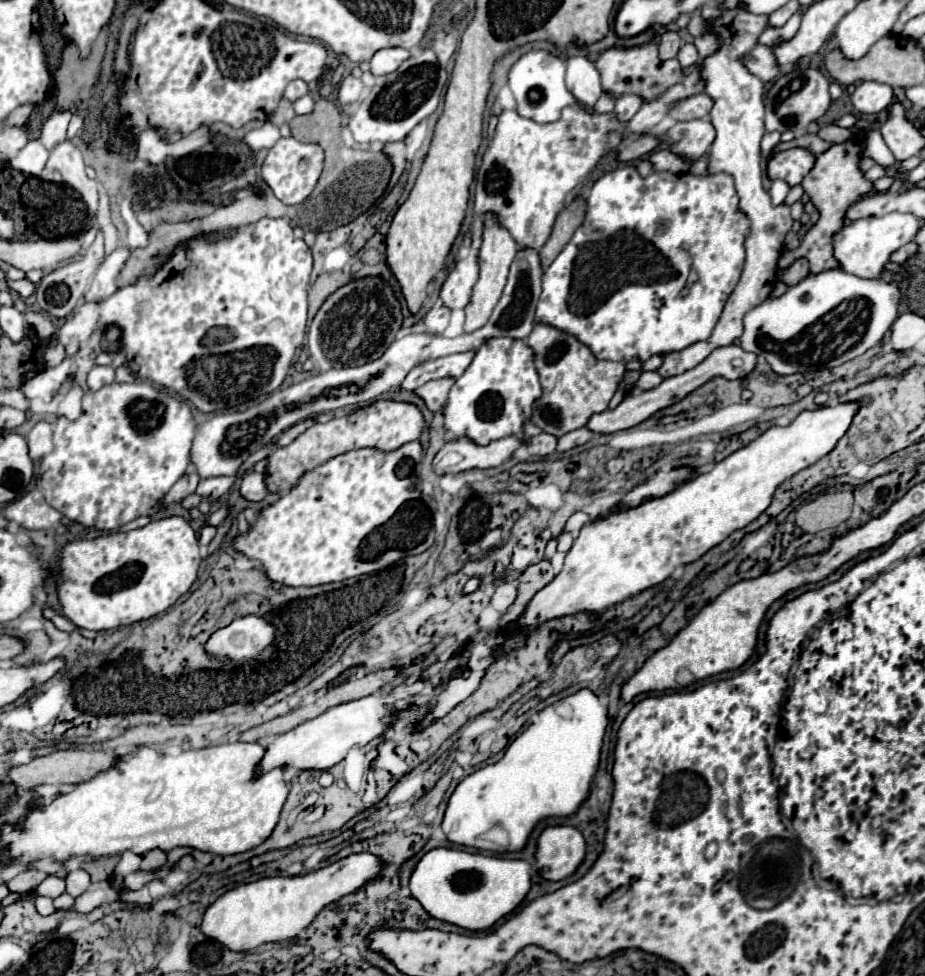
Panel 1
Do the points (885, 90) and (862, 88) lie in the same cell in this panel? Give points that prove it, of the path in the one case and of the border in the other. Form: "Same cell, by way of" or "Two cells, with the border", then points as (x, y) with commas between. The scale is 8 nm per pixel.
Same cell, by way of (874, 88)

